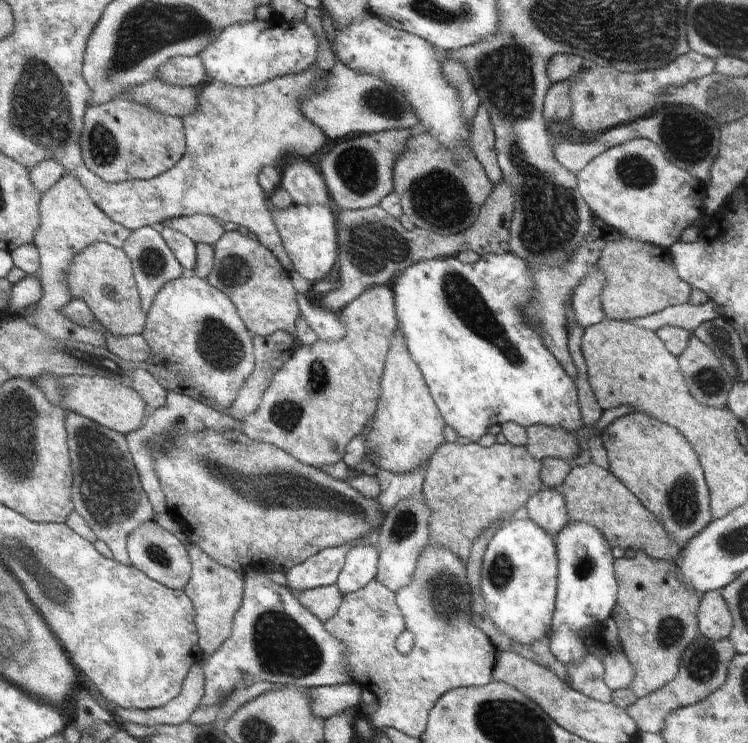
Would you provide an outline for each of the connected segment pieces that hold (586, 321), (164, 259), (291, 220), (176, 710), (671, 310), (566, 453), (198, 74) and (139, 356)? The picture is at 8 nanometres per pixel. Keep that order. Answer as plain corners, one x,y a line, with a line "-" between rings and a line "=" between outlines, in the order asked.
596,265
592,266
586,278
574,289
571,308
574,312
574,320
578,322
578,328
582,326
583,331
607,319
600,306
600,294
604,286
606,286
606,278
=
143,227
132,231
130,236
126,238
123,250
131,261
134,281
140,296
140,306
148,315
158,290
166,282
184,276
184,268
178,263
172,250
166,245
164,238
152,227
=
292,204
284,210
274,207
270,210
270,214
282,238
286,254
294,266
294,271
312,284
316,280
324,279
334,268
336,258
338,258
338,244
336,244
338,230
336,230
336,220
334,220
335,214
331,208
322,204
312,204
312,206
=
198,661
192,664
188,676
186,676
182,684
180,695
171,702
168,702
166,706
154,708
152,710
126,710
124,708
113,707
112,711
117,719
131,726
147,727
158,724
178,725
184,722
213,724
217,720
223,701
226,701
227,697
224,696
224,698
222,698
218,704
214,704
214,706
202,708
202,706
199,706
202,701
202,696
204,696
204,672
202,670
202,661
=
708,300
706,304
700,304
700,306
691,303
673,305
664,308
662,312
636,318
631,322
652,332
656,332
662,326
674,326
694,332
702,322
712,321
719,317
722,317
722,308
714,300
=
530,426
525,429
528,443
525,445
528,454
536,460
544,458
570,458
580,454
580,442
575,432
566,432
564,428
551,426
=
178,56
178,58
168,60
158,70
158,78
162,83
170,84
171,86
190,86
191,88
196,87
199,89
213,81
206,74
206,68
204,68
200,56
=
105,327
102,330
104,330
104,338
106,338
107,350
109,352
138,365
151,366
150,346
146,344
146,340
141,335
114,336

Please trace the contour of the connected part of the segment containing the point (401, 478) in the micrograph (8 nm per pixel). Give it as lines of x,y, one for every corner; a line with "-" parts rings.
428,461
424,462
420,468
410,470
406,474
394,474
394,472
386,472
386,470
381,469
373,471
378,478
378,482
380,482
380,488
382,488
379,496
376,498
378,504
380,504
382,517
386,517
386,514
400,500
421,494
426,470
428,470

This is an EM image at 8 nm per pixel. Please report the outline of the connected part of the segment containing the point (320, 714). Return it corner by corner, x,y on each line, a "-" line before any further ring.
344,684
342,686
326,686
310,689
312,698
312,714
316,718
336,717
336,714
350,710
350,708
362,708
362,688

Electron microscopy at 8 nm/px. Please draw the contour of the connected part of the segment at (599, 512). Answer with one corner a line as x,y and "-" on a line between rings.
588,463
584,466
571,468
568,476
558,492
566,500
569,522
586,522
598,528
604,538
607,538
611,548
632,548
642,550
646,556
654,560
670,560
676,562
680,556
680,548
676,542
670,542
670,536
662,528
656,516
642,506
636,496
633,496
624,484
621,484
609,471
600,466

